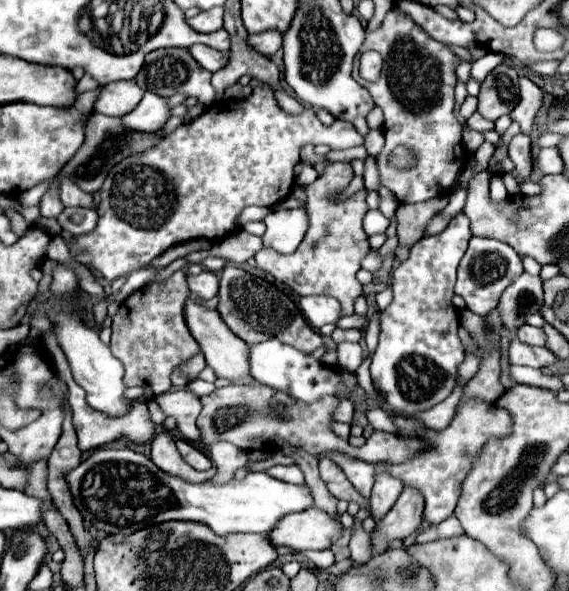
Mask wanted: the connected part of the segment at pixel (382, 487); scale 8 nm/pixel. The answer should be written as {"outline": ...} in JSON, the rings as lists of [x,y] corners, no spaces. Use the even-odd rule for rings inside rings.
{"outline":[[[375,463],[375,485],[371,491],[371,513],[375,519],[381,519],[397,501],[397,497],[401,495],[403,483],[401,479],[393,477],[389,473],[389,467],[385,467],[387,463]]]}

